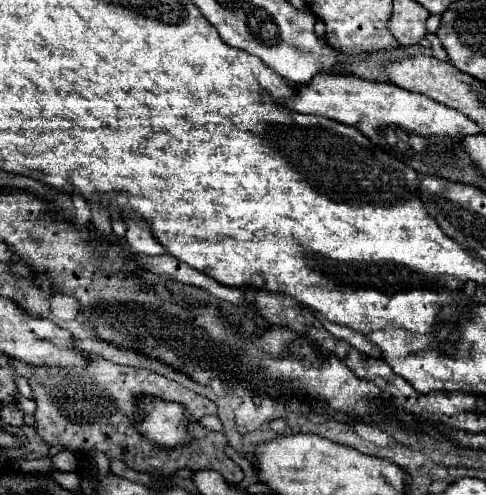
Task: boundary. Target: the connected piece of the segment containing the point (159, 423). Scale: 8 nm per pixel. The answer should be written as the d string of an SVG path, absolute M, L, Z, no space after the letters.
M143 396L139 406L145 412L145 418L139 422L139 432L143 432L149 440L159 442L161 446L173 448L175 444L187 442L187 430L183 428L183 412L185 408L177 402L163 402L151 396Z

